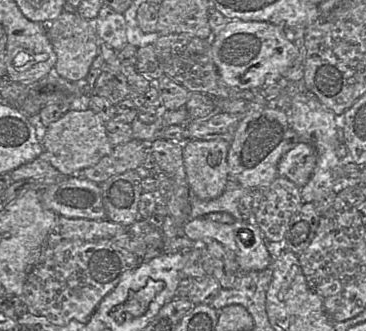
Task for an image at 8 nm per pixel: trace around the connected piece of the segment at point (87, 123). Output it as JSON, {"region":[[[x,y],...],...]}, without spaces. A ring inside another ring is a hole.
{"region":[[[71,110],[45,130],[42,142],[52,166],[68,176],[96,165],[114,148],[106,135],[105,124],[92,110]]]}

